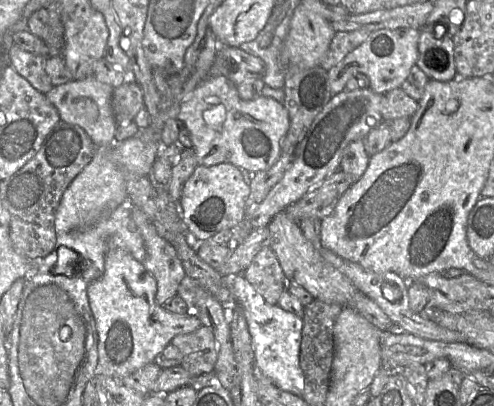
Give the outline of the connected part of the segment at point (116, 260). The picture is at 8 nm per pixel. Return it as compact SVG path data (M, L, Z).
M111 248L107 251L105 255L105 269L103 274L96 280L92 281L88 286L88 298L89 302L94 314L94 318L96 321L98 335L99 335L99 343L98 343L98 353L99 353L99 361L98 361L98 373L113 377L117 380L121 380L121 378L137 371L138 369L144 367L149 363L153 363L155 357L163 351L163 349L171 343L172 339L181 334L187 334L195 331L200 326L202 326L201 320L194 314L187 315L178 315L171 313L165 309L164 306L159 305L156 302L156 293L157 293L157 280L155 277L146 269L143 262L137 260L129 251L122 248Z

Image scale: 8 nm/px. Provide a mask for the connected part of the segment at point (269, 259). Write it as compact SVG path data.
M264 246L244 271L244 277L271 305L278 304L280 295L288 289L289 279L270 246Z

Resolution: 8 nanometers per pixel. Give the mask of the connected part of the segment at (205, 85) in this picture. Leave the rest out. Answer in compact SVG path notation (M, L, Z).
M225 76L207 77L182 103L178 118L183 120L192 134L192 147L198 165L213 166L227 162L250 172L269 169L277 161L281 141L289 128L289 114L283 103L263 95L253 100L243 100L237 85Z

